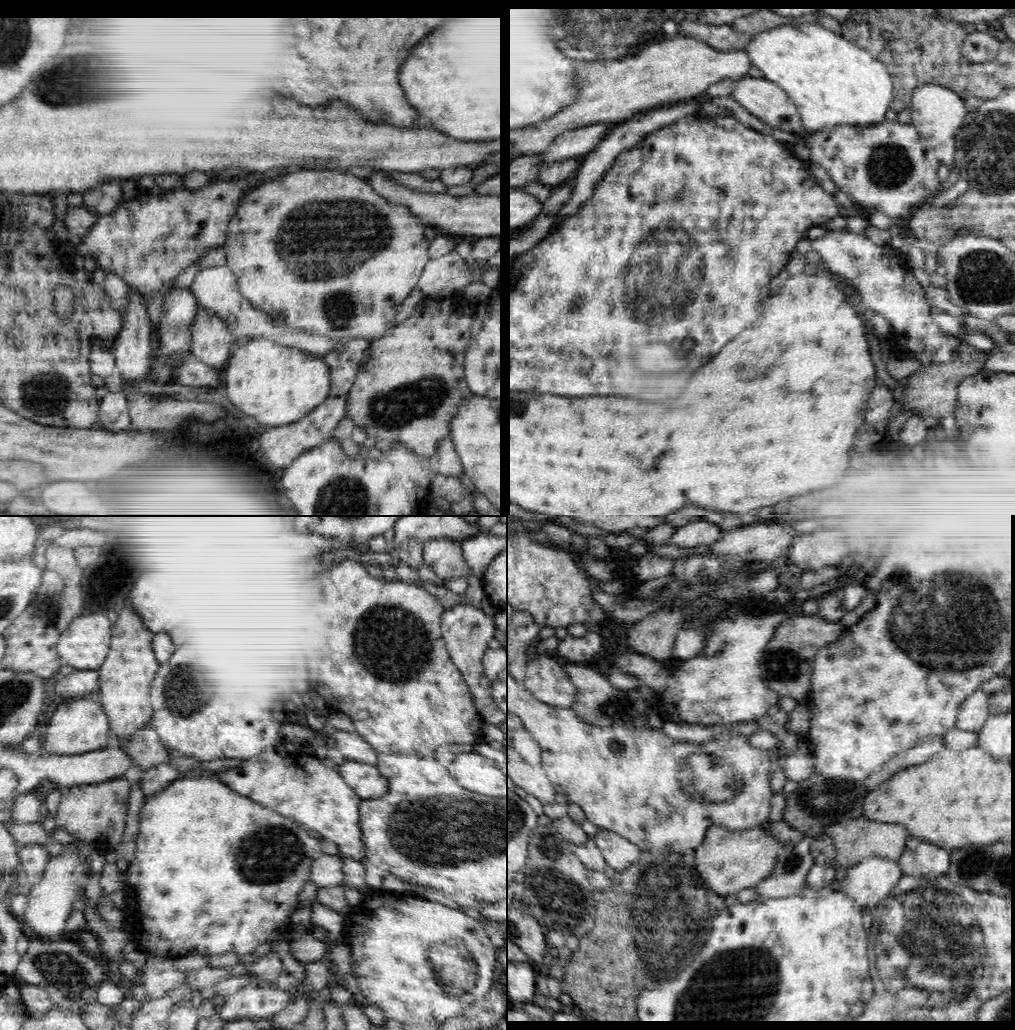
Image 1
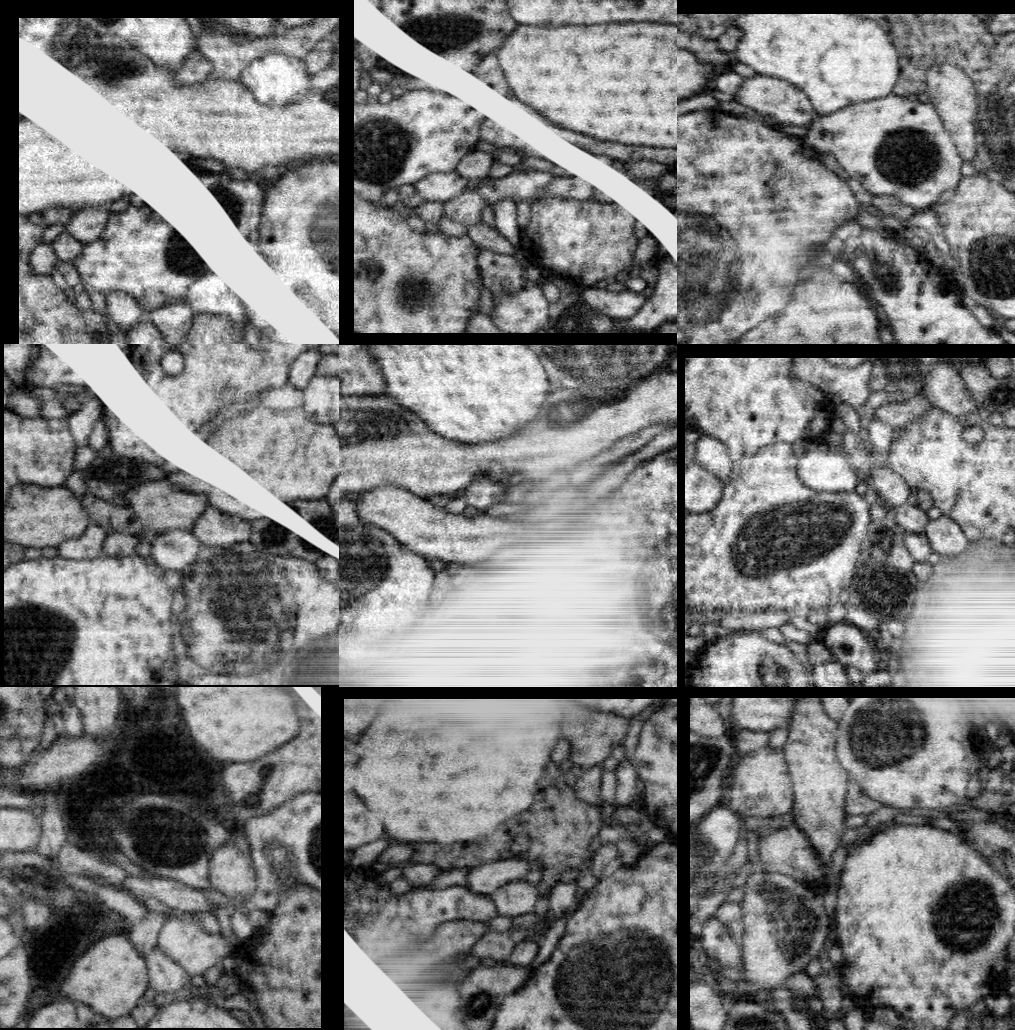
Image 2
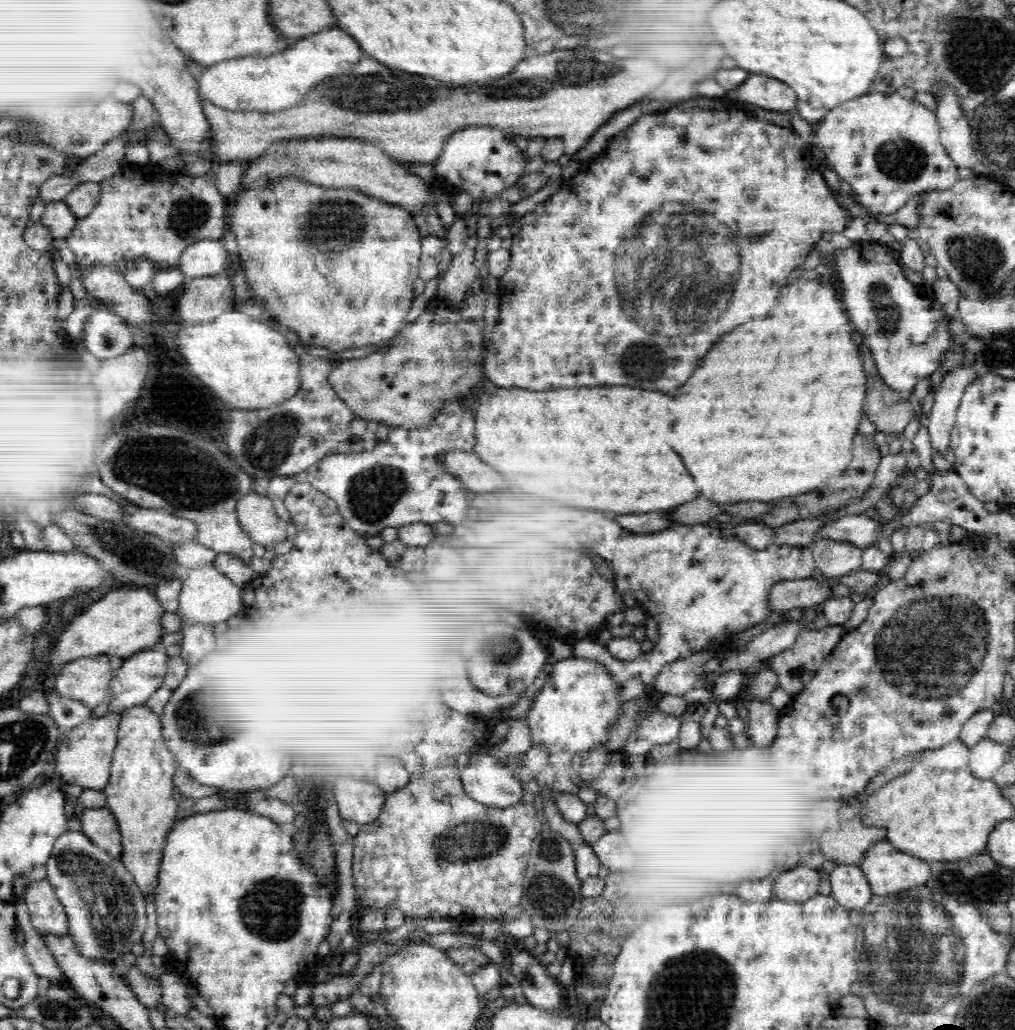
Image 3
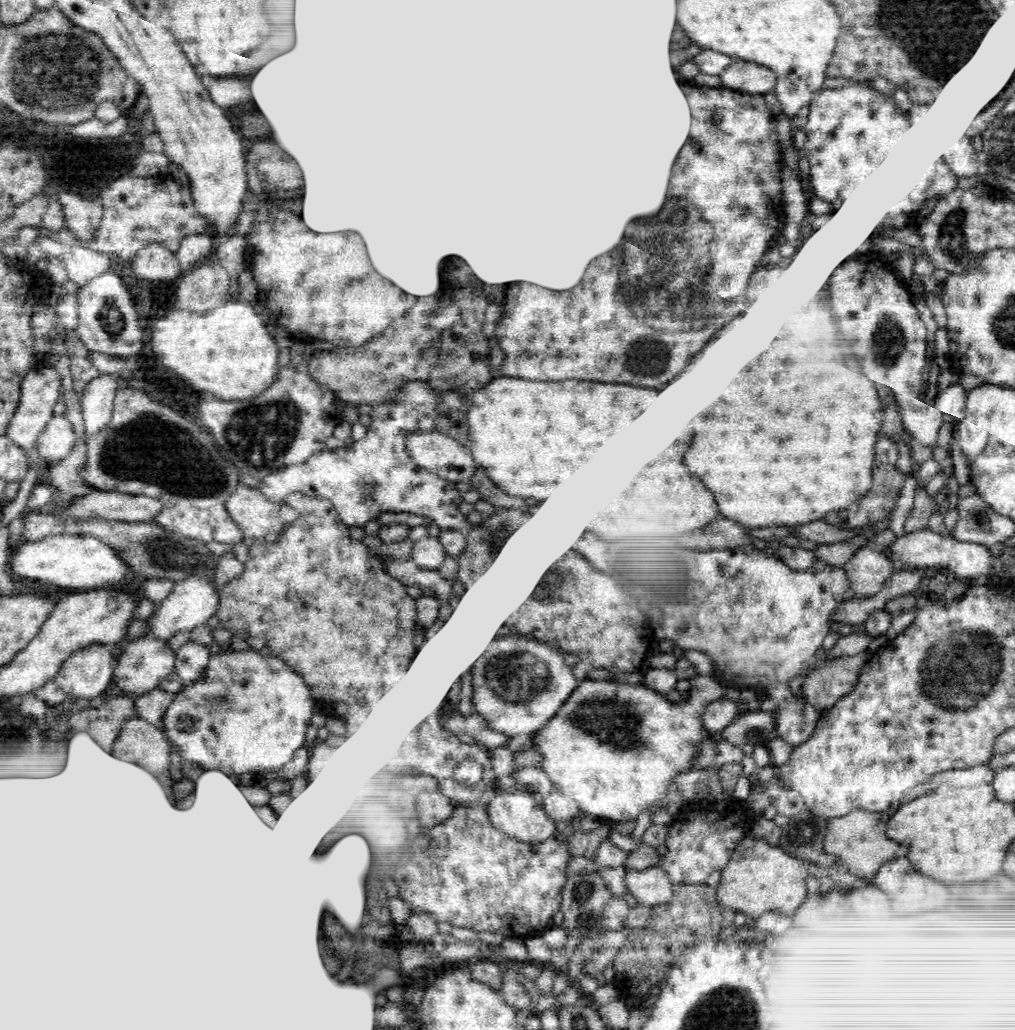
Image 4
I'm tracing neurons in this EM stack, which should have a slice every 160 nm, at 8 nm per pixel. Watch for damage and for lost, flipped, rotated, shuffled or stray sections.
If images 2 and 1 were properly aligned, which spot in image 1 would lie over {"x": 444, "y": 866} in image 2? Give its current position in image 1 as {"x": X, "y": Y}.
{"x": 736, "y": 521}

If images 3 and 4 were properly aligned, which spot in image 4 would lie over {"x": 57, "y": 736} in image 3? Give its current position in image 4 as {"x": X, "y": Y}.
{"x": 50, "y": 724}

